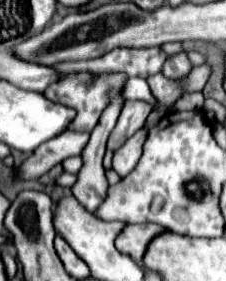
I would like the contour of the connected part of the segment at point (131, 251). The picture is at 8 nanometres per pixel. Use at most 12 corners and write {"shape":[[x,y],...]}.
{"shape":[[155,223],[125,225],[115,241],[141,265],[149,241],[165,231]]}

